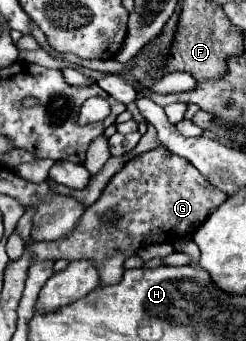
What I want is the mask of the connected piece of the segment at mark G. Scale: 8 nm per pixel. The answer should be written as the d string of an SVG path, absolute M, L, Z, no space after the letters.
M157 146L129 160L123 170L109 180L101 198L83 212L69 236L31 244L29 252L33 262L97 258L99 284L117 284L125 272L123 262L133 256L137 248L151 242L175 242L181 236L191 234L211 210L225 202L225 198L227 194L211 186L189 160Z

